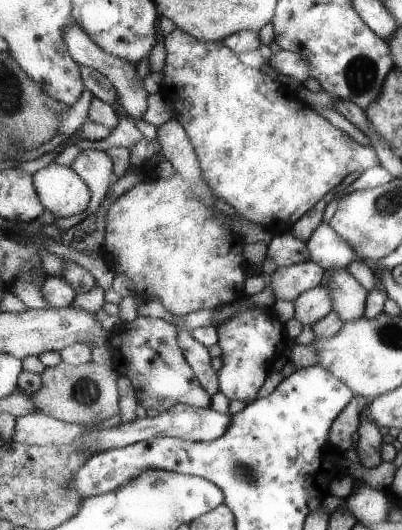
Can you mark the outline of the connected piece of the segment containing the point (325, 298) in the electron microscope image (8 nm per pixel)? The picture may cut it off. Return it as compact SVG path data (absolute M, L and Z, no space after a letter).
M316 286L305 291L295 302L295 317L304 325L313 326L334 311L330 286Z

